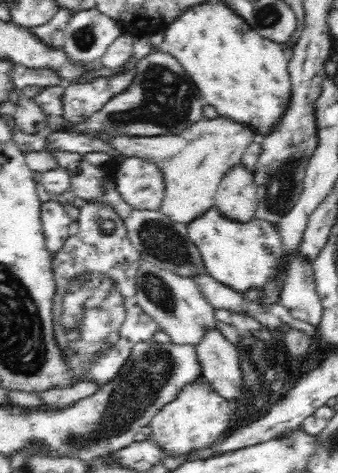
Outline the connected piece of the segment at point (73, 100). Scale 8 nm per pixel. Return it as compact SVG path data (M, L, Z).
M136 61L126 66L126 73L115 74L108 78L97 78L87 84L66 84L61 100L62 116L69 123L87 121L93 114L101 110L113 96L124 92L134 78Z

